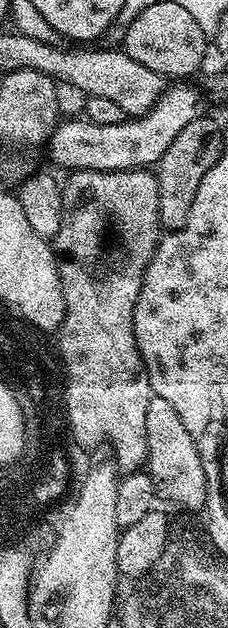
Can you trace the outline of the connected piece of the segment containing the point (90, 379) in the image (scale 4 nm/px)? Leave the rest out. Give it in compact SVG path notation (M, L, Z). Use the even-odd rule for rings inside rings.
M142 168L139 170L75 170L68 175L69 179L64 179L61 195L63 196L63 220L59 223L59 232L51 240L53 253L57 259L57 271L59 280L63 288L63 300L65 301L65 315L63 324L55 331L56 353L59 355L61 363L67 364L69 368L69 390L70 390L70 410L69 433L73 438L90 438L93 442L101 442L106 438L109 446L113 449L111 455L118 471L137 472L148 463L147 456L147 404L151 404L154 392L149 383L149 373L145 371L145 365L141 359L141 353L135 340L133 331L133 309L137 303L137 297L143 284L145 270L149 267L153 253L157 250L159 241L159 184L157 175L152 169Z

